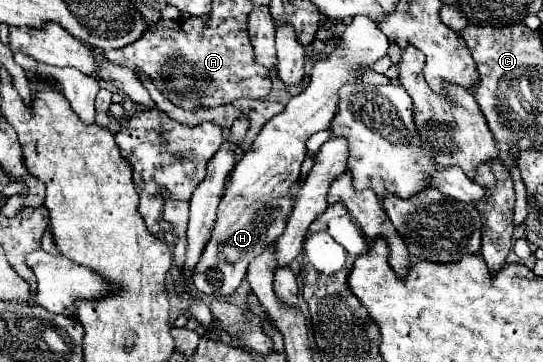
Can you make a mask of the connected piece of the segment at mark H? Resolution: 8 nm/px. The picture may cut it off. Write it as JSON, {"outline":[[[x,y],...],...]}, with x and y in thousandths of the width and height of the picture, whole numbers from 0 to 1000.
{"outline":[[[650,50],[621,138],[606,160],[580,177],[569,238],[529,282],[517,320],[506,320],[495,343],[488,343],[459,425],[451,425],[451,436],[433,453],[414,508],[414,536],[400,580],[400,613],[389,663],[378,680],[378,702],[363,729],[363,746],[352,762],[363,807],[381,818],[429,812],[451,768],[459,724],[521,646],[540,569],[532,525],[551,508],[551,470],[562,442],[565,381],[606,354],[613,315],[621,309],[621,249],[643,227],[657,227],[657,210],[705,160],[713,133],[713,99],[683,50]]]}

